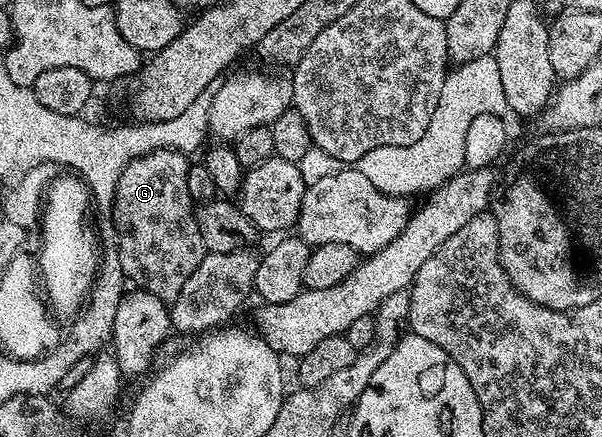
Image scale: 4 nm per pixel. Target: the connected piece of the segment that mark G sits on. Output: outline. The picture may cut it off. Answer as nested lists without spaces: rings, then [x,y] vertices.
[[[158,149],[152,153],[141,155],[137,159],[133,159],[121,171],[121,175],[117,179],[117,187],[115,188],[115,198],[111,200],[111,221],[115,224],[115,236],[119,242],[119,258],[121,259],[121,271],[124,278],[132,286],[149,291],[153,295],[157,295],[157,299],[172,303],[178,297],[181,287],[184,286],[185,281],[189,279],[193,271],[197,270],[197,265],[201,263],[205,250],[201,243],[201,231],[197,231],[197,219],[193,212],[193,202],[189,195],[189,167],[192,162],[189,160],[188,154],[178,153],[175,149]]]

